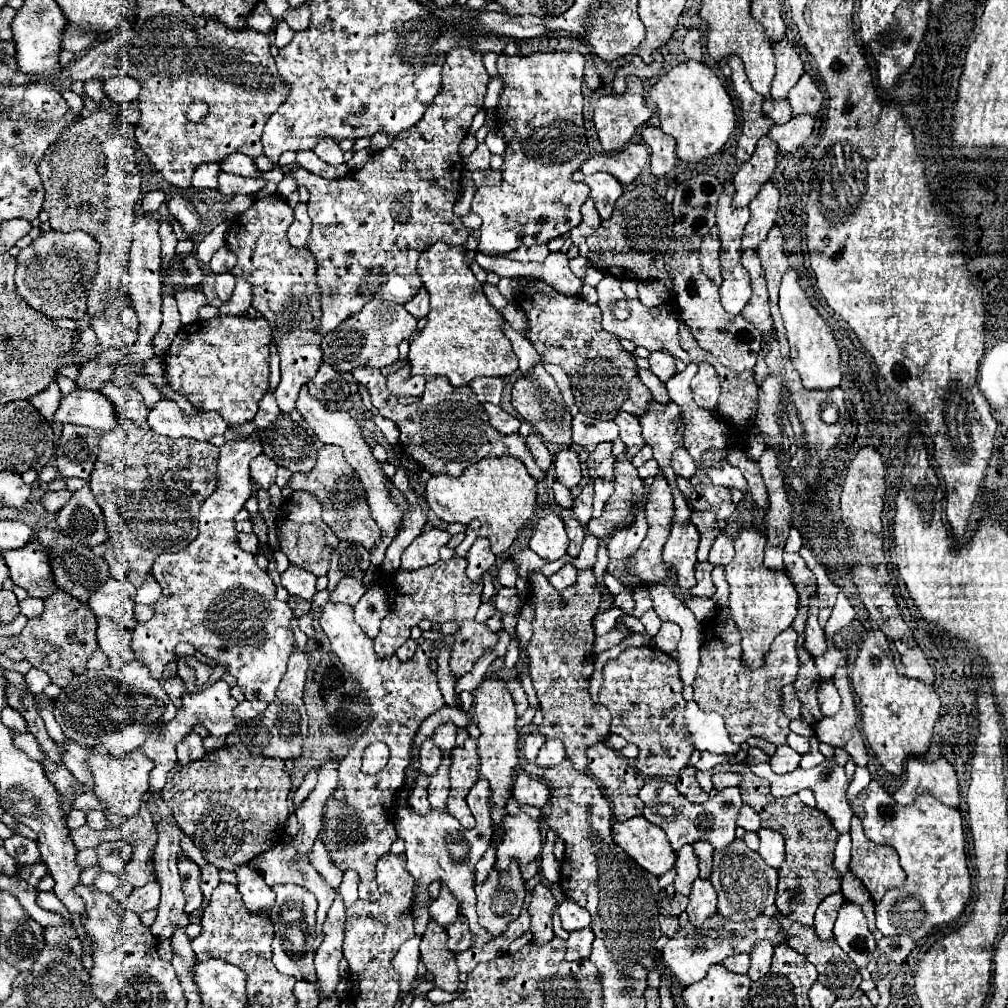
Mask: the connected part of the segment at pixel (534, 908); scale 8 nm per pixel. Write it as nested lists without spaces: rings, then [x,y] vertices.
[[[537,884],[533,890],[533,898],[529,902],[531,934],[535,944],[545,944],[555,936],[551,928],[551,916],[555,908],[557,908],[557,900],[551,894],[551,890],[545,884]]]

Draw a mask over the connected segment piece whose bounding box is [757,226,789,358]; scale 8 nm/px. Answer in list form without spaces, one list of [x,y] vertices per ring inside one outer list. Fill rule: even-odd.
[[[773,226],[769,230],[767,240],[763,242],[763,246],[757,248],[757,256],[761,260],[761,266],[763,266],[765,278],[767,278],[769,304],[771,304],[771,314],[773,314],[773,320],[775,320],[775,330],[777,330],[777,338],[779,338],[779,346],[781,346],[781,356],[789,358],[787,332],[783,330],[783,322],[781,322],[781,314],[779,314],[779,306],[777,306],[779,282],[781,282],[783,274],[789,270],[787,254],[781,248],[781,230],[779,230],[779,226]]]

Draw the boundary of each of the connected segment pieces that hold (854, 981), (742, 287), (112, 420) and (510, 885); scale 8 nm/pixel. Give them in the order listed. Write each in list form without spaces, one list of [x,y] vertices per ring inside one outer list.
[[[775,912],[773,914],[775,918],[779,916],[779,926],[783,926],[783,934],[787,934],[787,946],[791,946],[793,950],[797,950],[799,954],[805,954],[809,958],[809,962],[817,968],[819,972],[819,982],[823,986],[827,986],[829,990],[835,992],[837,998],[849,998],[853,996],[853,992],[859,988],[861,984],[861,974],[857,970],[857,966],[851,962],[851,958],[847,958],[847,952],[843,952],[841,946],[837,946],[835,938],[829,938],[829,940],[823,940],[815,934],[815,928],[813,926],[803,926],[799,922],[793,922],[791,918]]]
[[[727,182],[725,192],[719,198],[719,206],[717,206],[717,230],[721,240],[721,274],[723,274],[723,286],[719,288],[719,294],[721,294],[723,308],[729,314],[739,314],[751,296],[751,280],[747,270],[743,270],[743,264],[741,264],[741,254],[743,254],[741,234],[745,224],[749,222],[749,208],[741,208],[741,210],[731,208],[731,196],[733,196],[733,184]]]
[[[73,390],[67,394],[53,420],[59,424],[69,422],[99,430],[113,430],[119,424],[115,406],[111,406],[111,400],[97,390]]]
[[[511,862],[507,874],[491,870],[487,882],[477,884],[475,892],[479,924],[497,938],[513,920],[519,918],[525,900],[525,882],[517,862]]]

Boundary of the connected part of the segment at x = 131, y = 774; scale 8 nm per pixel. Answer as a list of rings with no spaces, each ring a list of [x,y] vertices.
[[[95,746],[89,752],[89,770],[93,774],[95,780],[95,794],[101,802],[105,802],[105,806],[123,816],[123,818],[133,818],[139,814],[139,808],[143,806],[143,796],[149,790],[149,772],[153,770],[153,762],[139,752],[137,756],[123,756],[123,758],[115,758],[111,756],[103,746]]]

